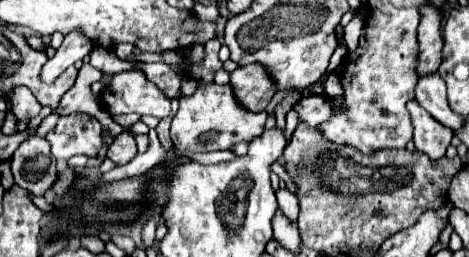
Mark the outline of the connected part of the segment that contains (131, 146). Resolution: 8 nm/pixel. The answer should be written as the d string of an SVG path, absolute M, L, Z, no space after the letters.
M123 130L107 150L107 158L111 158L115 164L127 164L129 160L135 158L135 154L137 154L137 144L135 136L129 130Z

